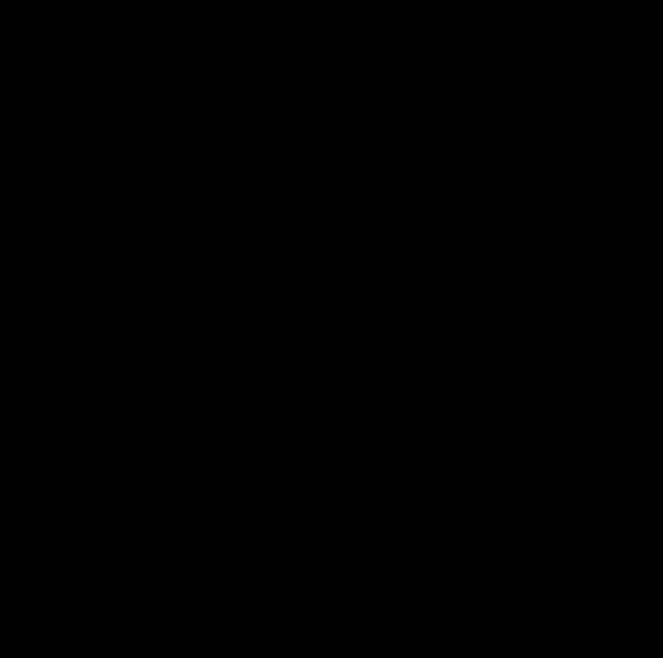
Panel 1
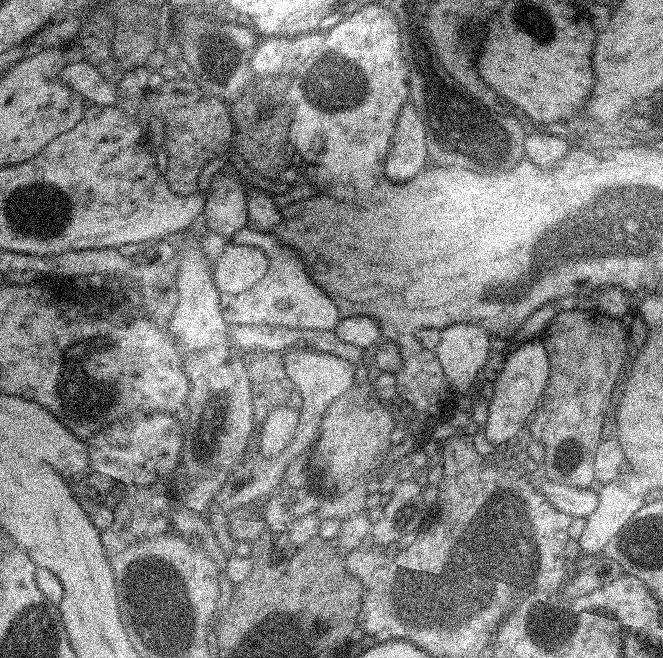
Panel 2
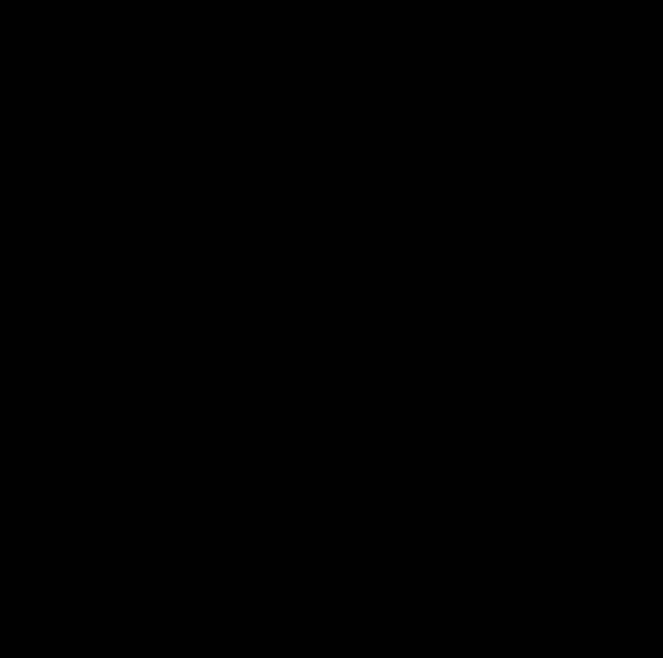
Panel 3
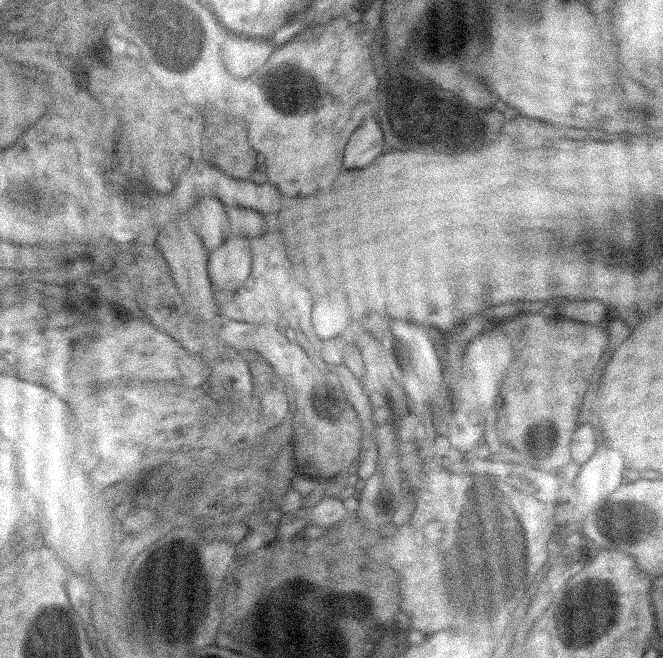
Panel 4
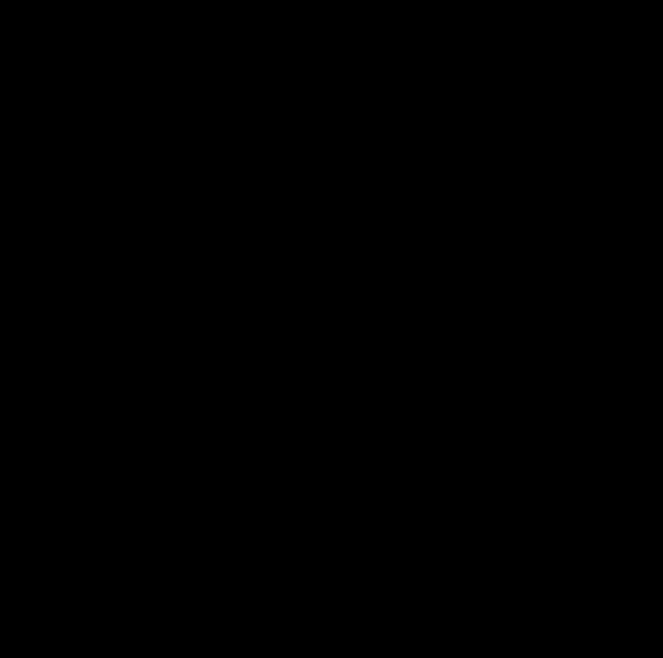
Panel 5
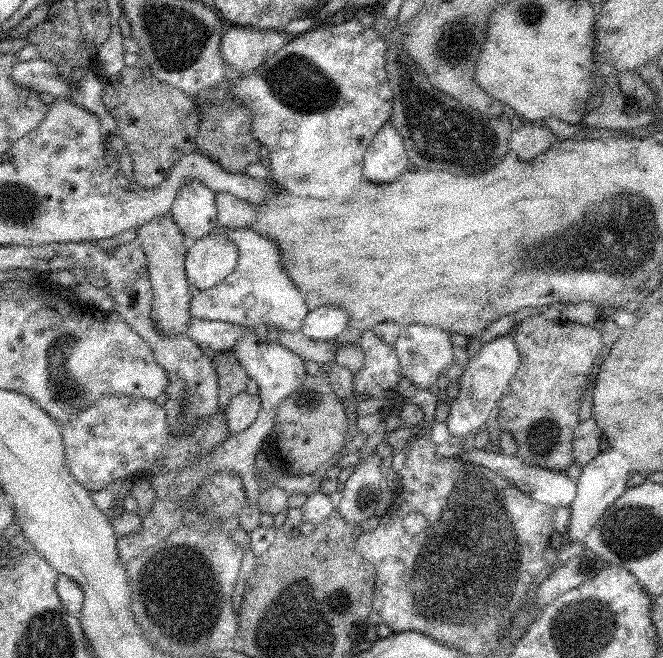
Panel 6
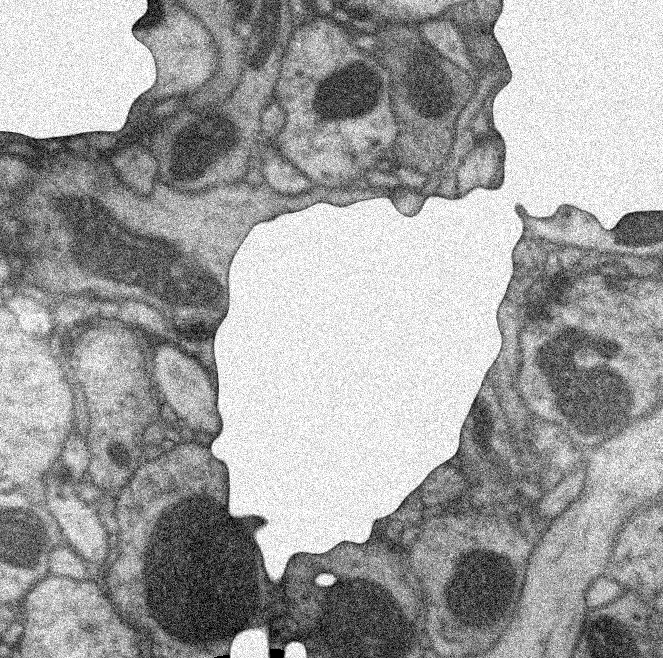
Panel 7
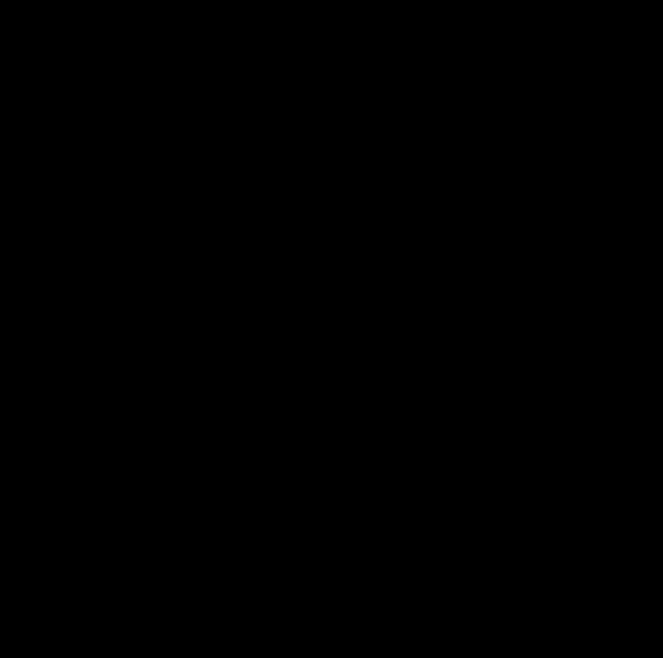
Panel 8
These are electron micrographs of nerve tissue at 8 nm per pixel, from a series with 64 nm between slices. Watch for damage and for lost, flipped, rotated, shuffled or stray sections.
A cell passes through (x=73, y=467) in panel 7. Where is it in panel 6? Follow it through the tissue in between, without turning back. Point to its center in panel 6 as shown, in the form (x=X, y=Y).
(x=586, y=443)

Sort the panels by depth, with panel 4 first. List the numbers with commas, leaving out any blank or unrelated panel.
4, 6, 2, 7

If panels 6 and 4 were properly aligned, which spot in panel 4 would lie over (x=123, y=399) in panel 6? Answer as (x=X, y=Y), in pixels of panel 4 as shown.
(x=153, y=392)

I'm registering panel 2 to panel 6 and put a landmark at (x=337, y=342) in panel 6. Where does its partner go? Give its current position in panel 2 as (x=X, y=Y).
(x=379, y=346)

